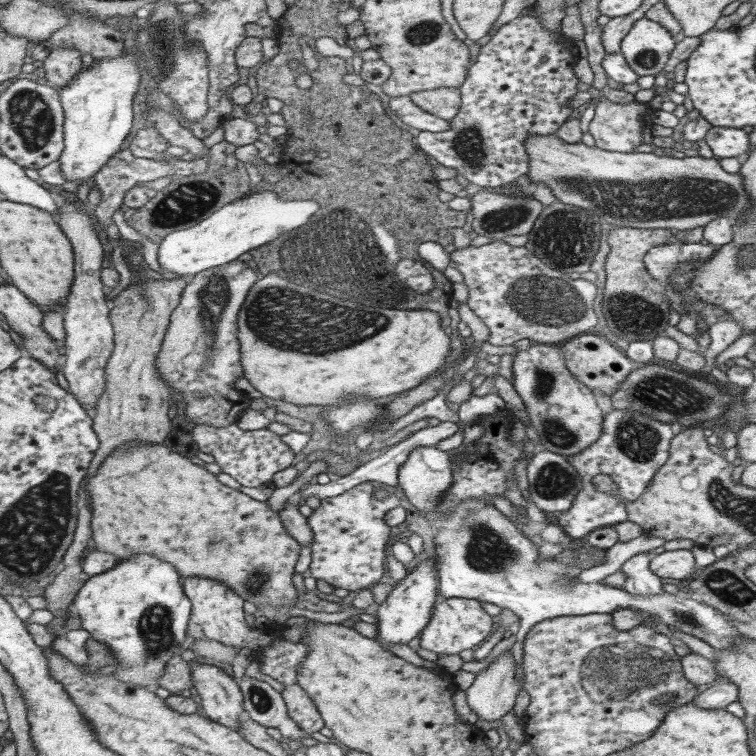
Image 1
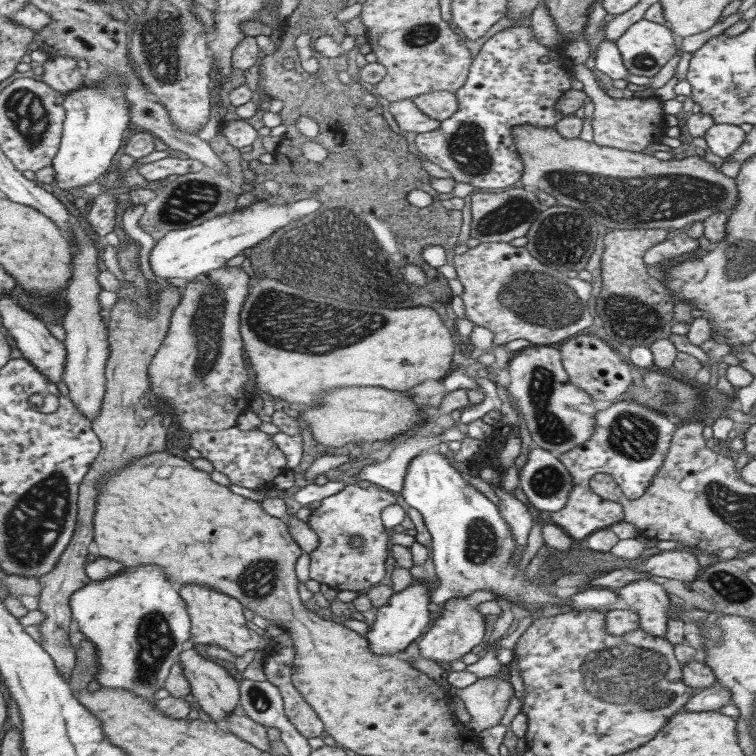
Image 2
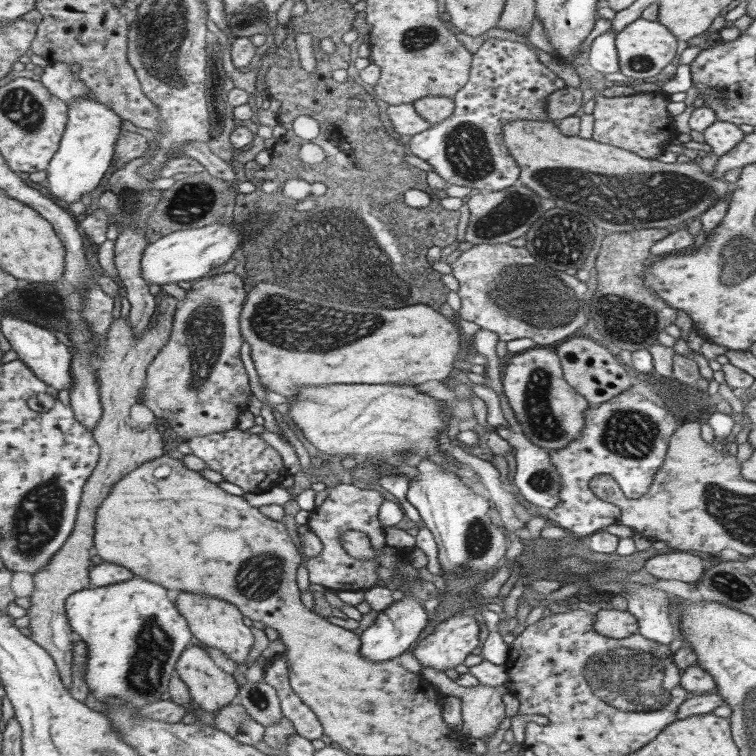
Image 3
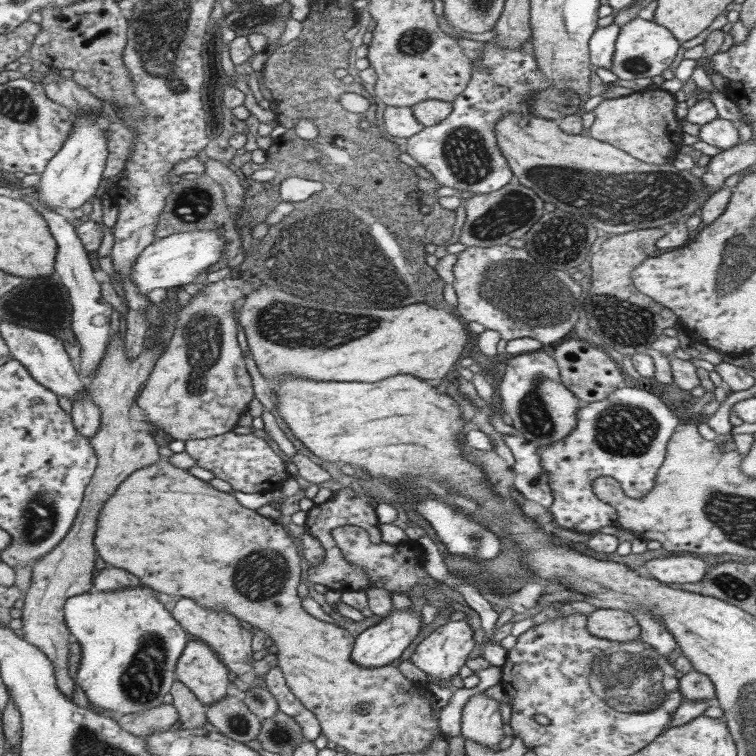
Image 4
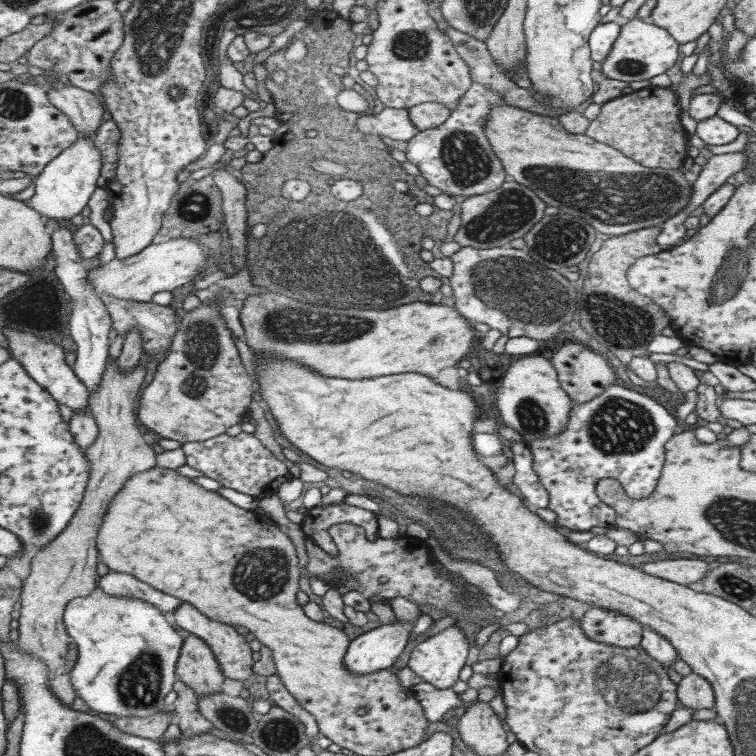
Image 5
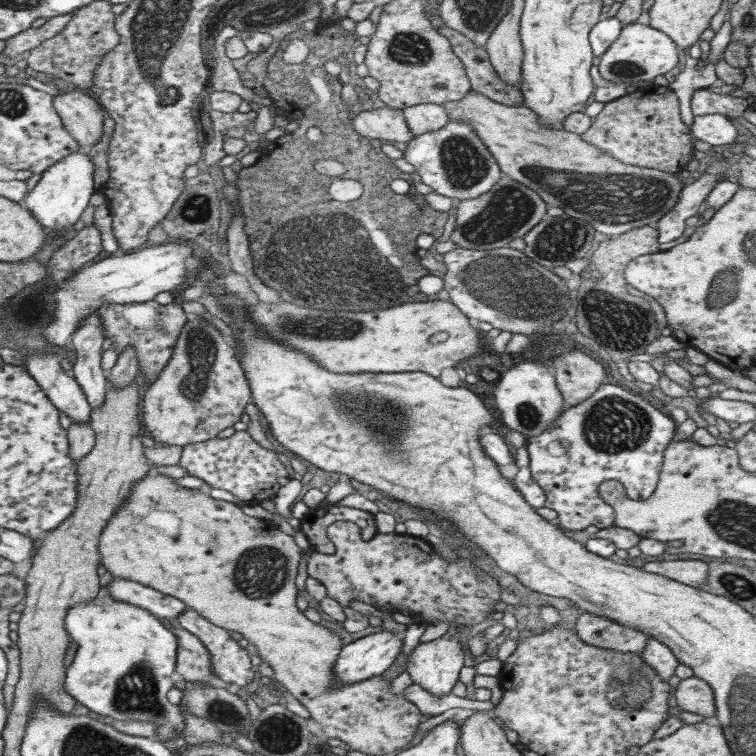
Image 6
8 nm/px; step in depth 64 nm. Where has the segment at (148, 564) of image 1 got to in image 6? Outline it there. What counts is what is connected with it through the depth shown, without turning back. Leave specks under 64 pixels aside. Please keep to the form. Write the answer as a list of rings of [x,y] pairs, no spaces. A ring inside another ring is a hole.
[[[97,597],[86,603],[76,603],[64,617],[65,627],[71,640],[78,644],[76,656],[67,667],[64,687],[76,702],[90,709],[92,715],[106,720],[142,720],[157,724],[156,738],[165,742],[176,735],[184,738],[184,716],[181,708],[166,698],[168,690],[174,687],[174,674],[178,650],[178,637],[168,629],[160,617],[138,605],[122,601],[102,602]]]

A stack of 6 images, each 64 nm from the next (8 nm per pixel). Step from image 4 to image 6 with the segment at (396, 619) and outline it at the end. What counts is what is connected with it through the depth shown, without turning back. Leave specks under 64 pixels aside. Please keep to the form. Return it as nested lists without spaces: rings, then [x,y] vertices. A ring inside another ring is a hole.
[[[382,629],[344,645],[334,662],[336,683],[354,683],[381,675],[398,658],[402,644],[400,634]]]

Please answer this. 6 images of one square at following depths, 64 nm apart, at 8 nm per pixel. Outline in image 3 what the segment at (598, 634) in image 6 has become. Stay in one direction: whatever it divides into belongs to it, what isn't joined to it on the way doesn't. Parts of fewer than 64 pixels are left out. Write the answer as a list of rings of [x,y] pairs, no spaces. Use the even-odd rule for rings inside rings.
[[[602,609],[594,615],[596,615],[594,629],[604,636],[623,639],[638,633],[637,618],[628,611]]]

